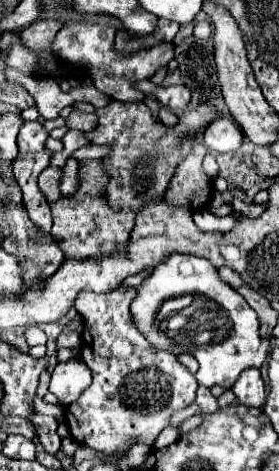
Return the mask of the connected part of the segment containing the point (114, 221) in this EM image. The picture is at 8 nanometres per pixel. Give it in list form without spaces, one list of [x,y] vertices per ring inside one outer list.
[[[83,160],[79,164],[79,176],[81,176],[81,188],[73,198],[63,198],[59,194],[59,178],[61,170],[53,170],[51,166],[45,168],[39,174],[39,190],[45,196],[45,200],[51,206],[53,214],[53,240],[61,246],[65,258],[91,258],[105,252],[113,252],[117,246],[125,246],[129,240],[129,234],[135,224],[135,212],[133,210],[119,210],[115,212],[109,202],[103,196],[103,186],[107,184],[107,178],[103,176],[103,164],[99,160]]]

